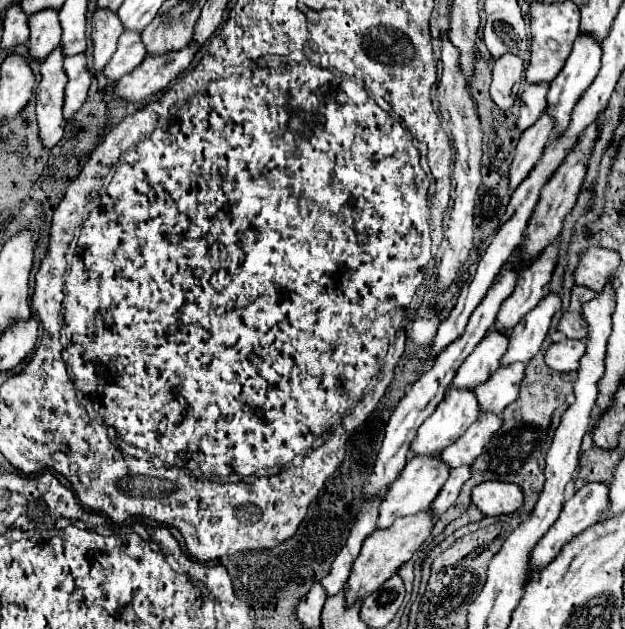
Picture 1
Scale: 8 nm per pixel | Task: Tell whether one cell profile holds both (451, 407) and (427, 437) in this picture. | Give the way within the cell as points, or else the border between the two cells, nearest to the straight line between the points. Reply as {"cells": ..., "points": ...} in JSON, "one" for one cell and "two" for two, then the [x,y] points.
{"cells":"one","points":[[439,427]]}

